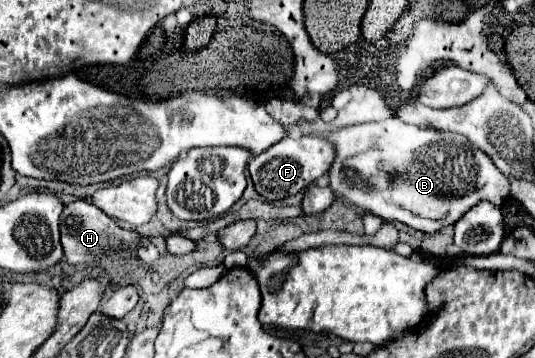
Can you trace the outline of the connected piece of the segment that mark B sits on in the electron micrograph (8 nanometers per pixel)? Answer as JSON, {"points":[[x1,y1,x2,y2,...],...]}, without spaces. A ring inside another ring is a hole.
{"points":[[392,118,346,126,324,138,336,150,330,168,334,192,382,220,398,220,426,234,452,226,480,200,502,206,510,196,508,180,492,160,454,132,418,128],[422,144,424,148,418,148]]}

